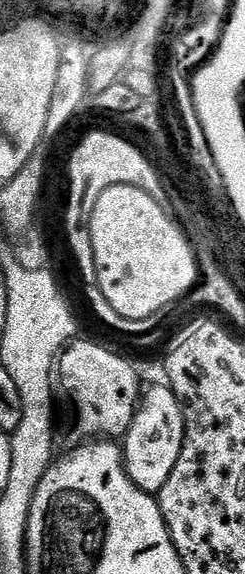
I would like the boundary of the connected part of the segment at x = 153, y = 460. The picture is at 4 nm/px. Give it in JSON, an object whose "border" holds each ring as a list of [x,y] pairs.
{"border":[[[168,384],[153,385],[144,390],[137,406],[130,429],[123,436],[123,464],[125,473],[144,493],[154,495],[161,492],[163,483],[171,479],[175,463],[185,442],[185,411],[181,401]]]}

